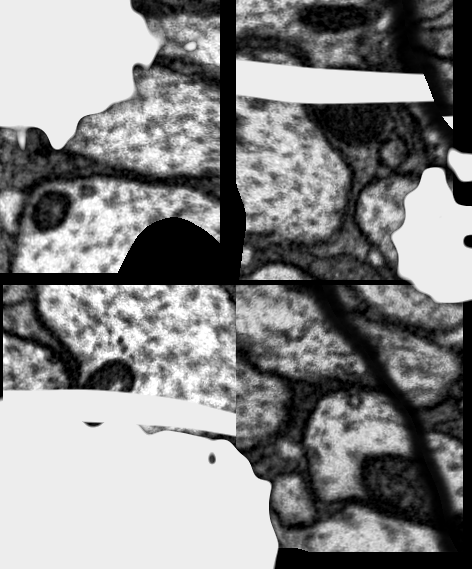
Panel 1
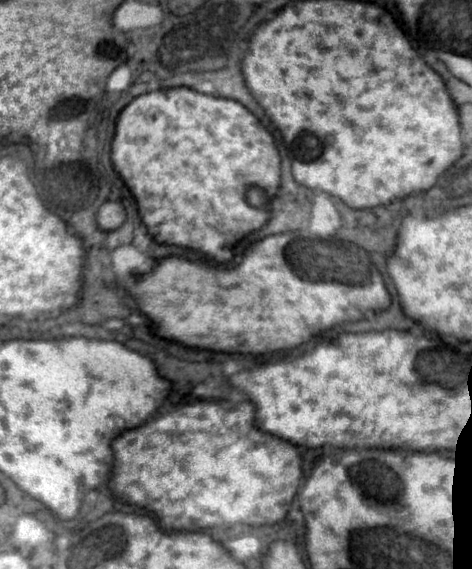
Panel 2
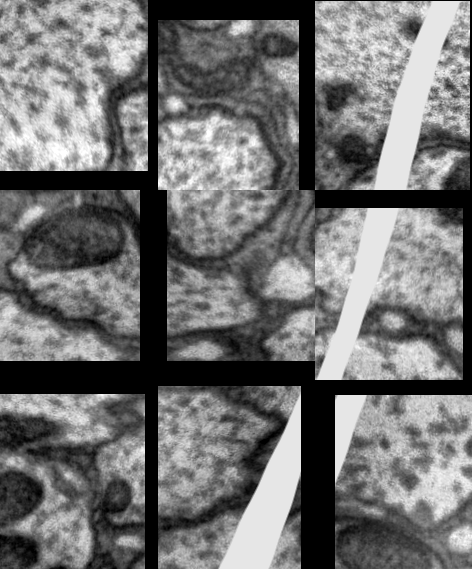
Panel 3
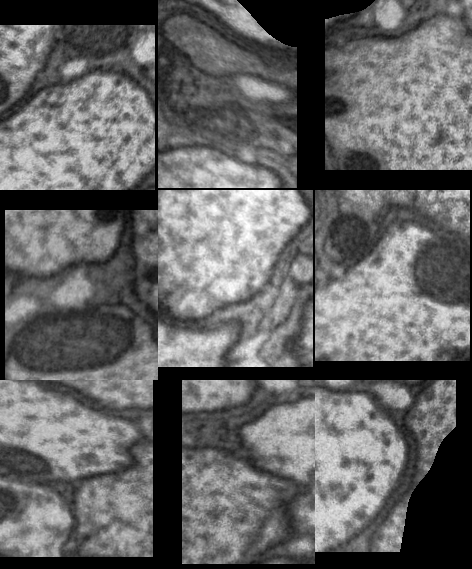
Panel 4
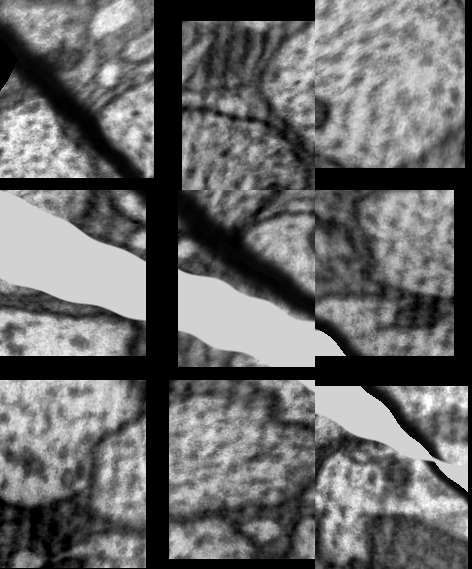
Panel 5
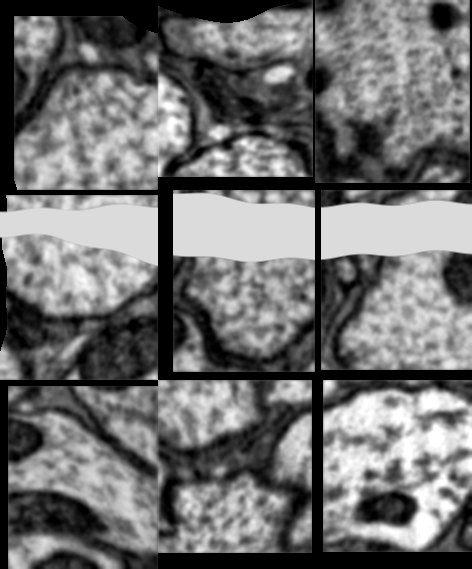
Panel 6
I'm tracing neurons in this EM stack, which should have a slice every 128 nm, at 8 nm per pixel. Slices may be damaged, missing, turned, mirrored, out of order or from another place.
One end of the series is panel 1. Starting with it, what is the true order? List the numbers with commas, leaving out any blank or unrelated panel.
1, 5, 2, 4, 3, 6

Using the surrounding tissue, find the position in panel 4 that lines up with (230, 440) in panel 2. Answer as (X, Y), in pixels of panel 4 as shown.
(198, 488)

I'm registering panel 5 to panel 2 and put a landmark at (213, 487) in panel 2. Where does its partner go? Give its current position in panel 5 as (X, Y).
(251, 471)

